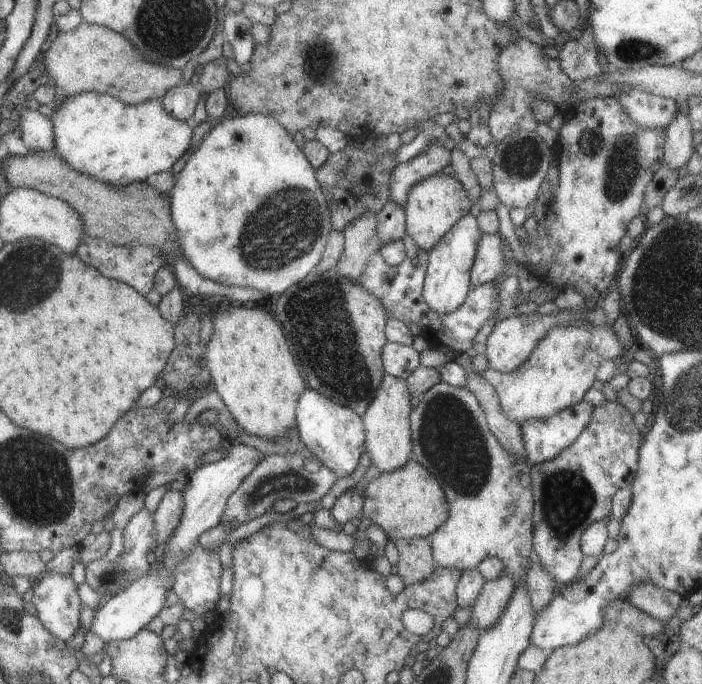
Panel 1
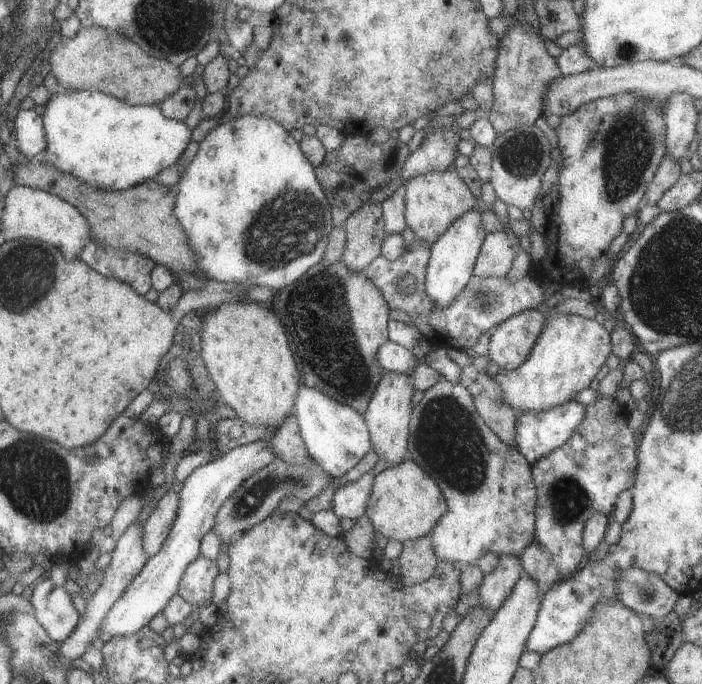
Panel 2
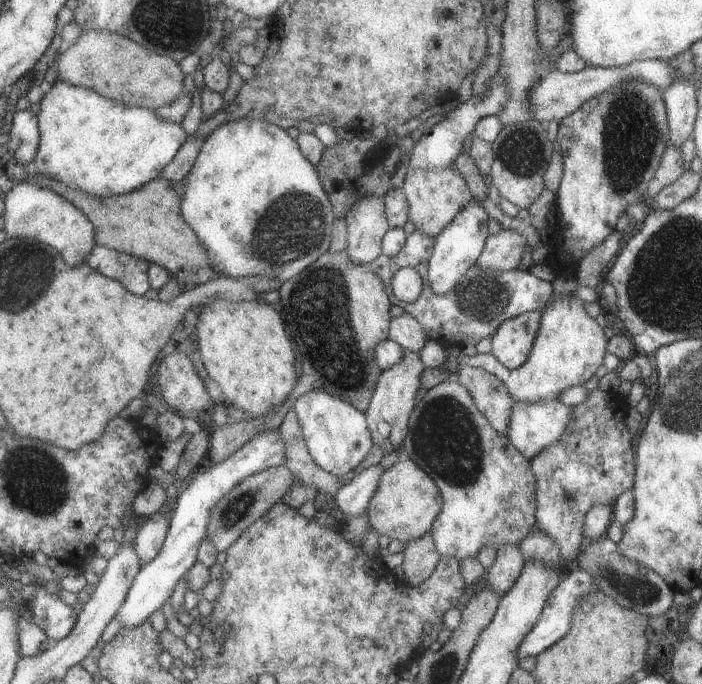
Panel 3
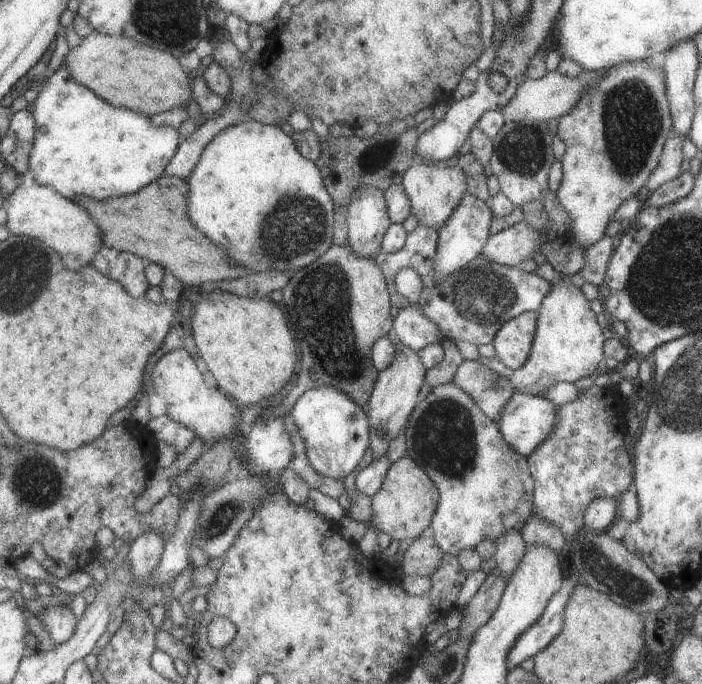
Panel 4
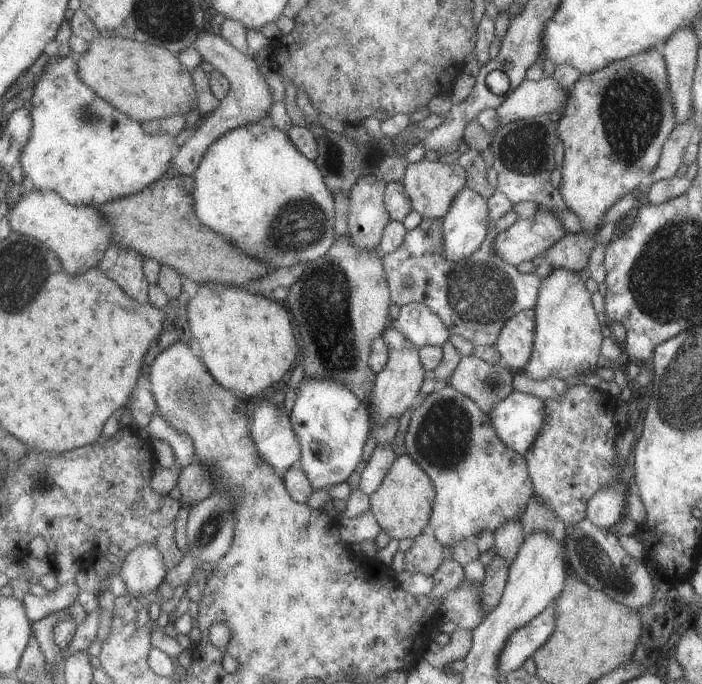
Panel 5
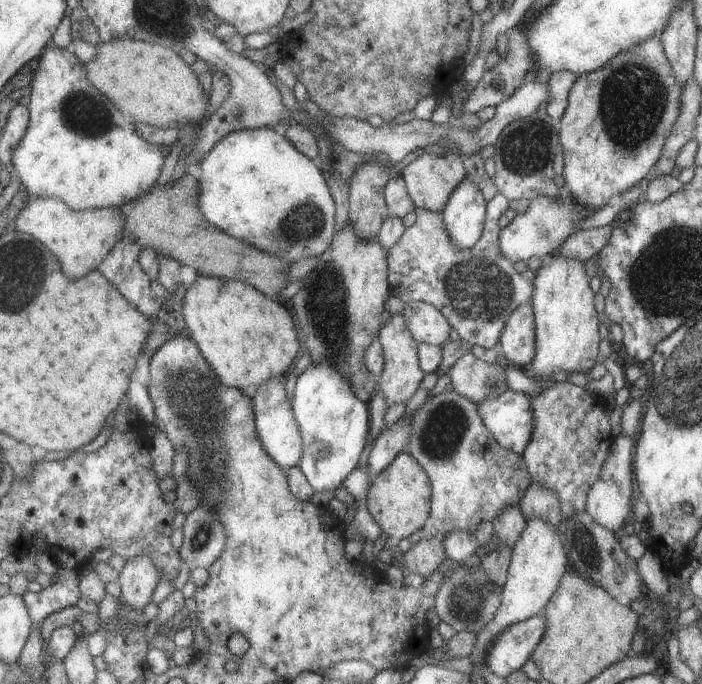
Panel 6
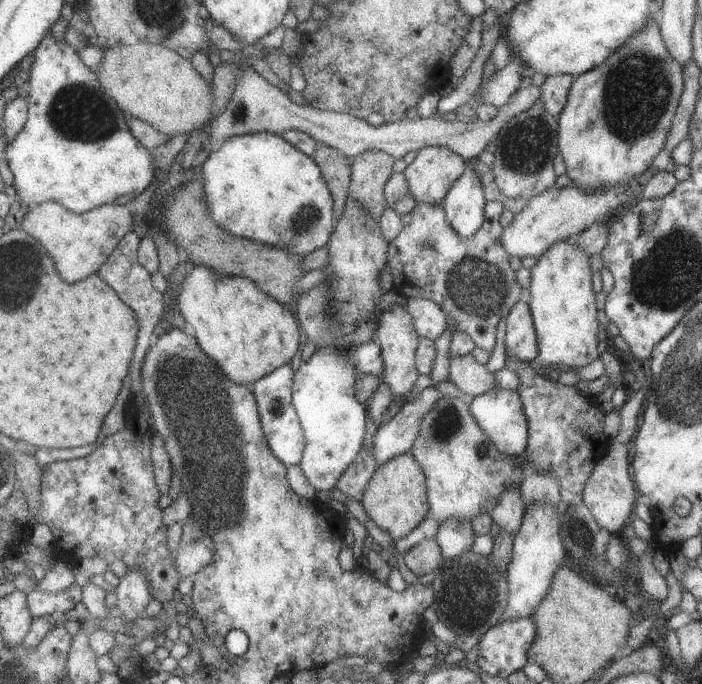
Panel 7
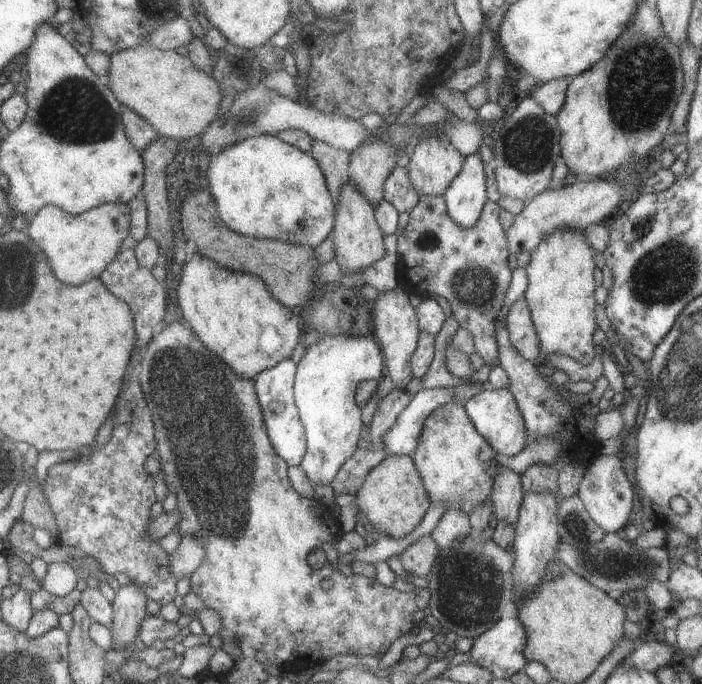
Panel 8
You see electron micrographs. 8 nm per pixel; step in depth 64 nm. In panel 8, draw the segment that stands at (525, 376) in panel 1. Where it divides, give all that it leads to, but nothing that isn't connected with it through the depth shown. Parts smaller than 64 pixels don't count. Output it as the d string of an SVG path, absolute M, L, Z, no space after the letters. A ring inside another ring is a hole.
M558 227L541 238L531 252L530 263L525 267L528 287L524 297L530 307L531 317L541 344L541 354L567 354L580 364L588 366L596 356L594 331L596 324L596 300L594 290L595 250L589 243L586 230L574 227Z

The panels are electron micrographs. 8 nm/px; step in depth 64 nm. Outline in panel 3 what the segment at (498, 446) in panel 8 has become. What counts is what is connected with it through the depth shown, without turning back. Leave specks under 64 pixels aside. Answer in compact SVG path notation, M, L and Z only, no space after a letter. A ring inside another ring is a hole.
M543 400L529 403L528 401L515 401L509 416L509 427L507 430L508 440L521 452L528 460L536 456L543 448L549 444L560 440L568 421L572 414L572 407L562 404L560 401Z

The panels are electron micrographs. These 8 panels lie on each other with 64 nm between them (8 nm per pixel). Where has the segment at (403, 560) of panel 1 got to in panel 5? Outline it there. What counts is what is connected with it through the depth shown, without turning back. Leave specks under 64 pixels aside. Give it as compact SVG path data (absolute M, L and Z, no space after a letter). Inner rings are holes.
M419 534L413 545L405 550L405 570L433 576L446 555L445 546L435 536Z

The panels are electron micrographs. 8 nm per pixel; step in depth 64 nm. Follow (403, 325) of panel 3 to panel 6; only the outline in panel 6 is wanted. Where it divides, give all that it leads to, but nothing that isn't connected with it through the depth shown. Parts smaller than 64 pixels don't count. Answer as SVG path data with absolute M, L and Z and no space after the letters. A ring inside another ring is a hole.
M424 301L405 303L401 312L416 342L442 346L449 340L451 324L435 306Z

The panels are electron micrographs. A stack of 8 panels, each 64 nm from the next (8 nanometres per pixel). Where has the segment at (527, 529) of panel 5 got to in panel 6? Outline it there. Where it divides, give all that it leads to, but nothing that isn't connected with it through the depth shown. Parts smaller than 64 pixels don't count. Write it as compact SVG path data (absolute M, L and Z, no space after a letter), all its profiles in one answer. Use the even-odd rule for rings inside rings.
M532 480L522 493L522 498L519 498L519 505L526 520L532 517L544 517L558 531L564 516L555 490Z

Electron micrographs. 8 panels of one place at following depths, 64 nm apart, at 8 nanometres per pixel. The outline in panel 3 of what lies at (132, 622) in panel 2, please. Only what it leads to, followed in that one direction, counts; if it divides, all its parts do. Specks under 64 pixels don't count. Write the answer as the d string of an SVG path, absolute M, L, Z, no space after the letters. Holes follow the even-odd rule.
M280 429L262 430L241 446L232 456L217 465L205 463L186 479L188 486L177 498L177 506L169 520L169 529L160 554L140 569L126 600L118 609L120 628L135 627L160 609L168 596L172 596L177 582L188 574L196 562L198 547L206 536L209 514L215 502L227 494L243 478L251 474L286 465L286 446Z

